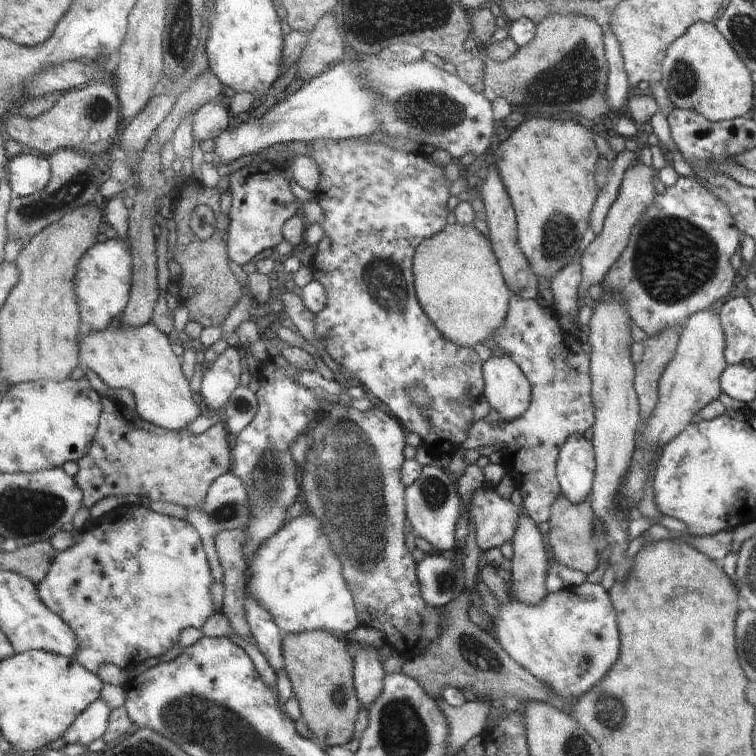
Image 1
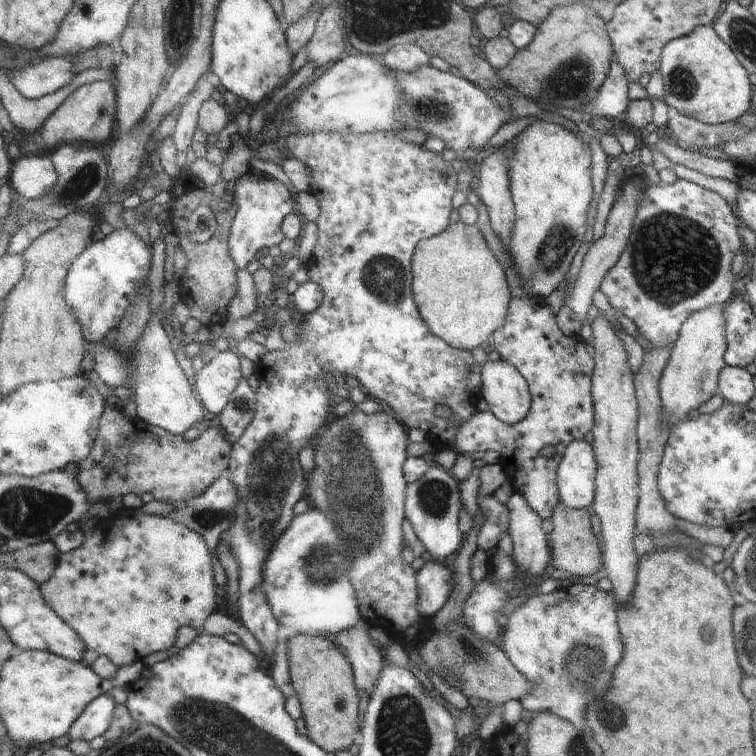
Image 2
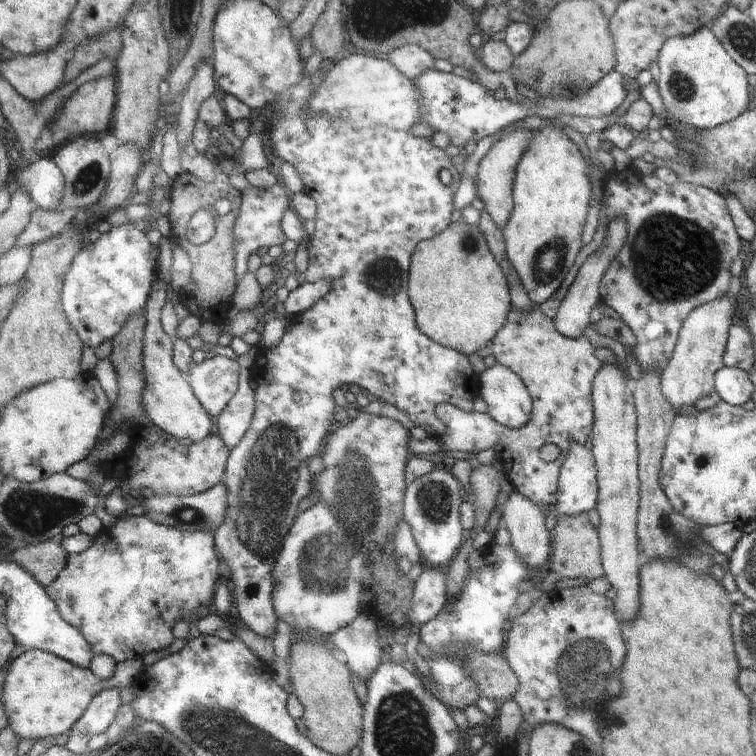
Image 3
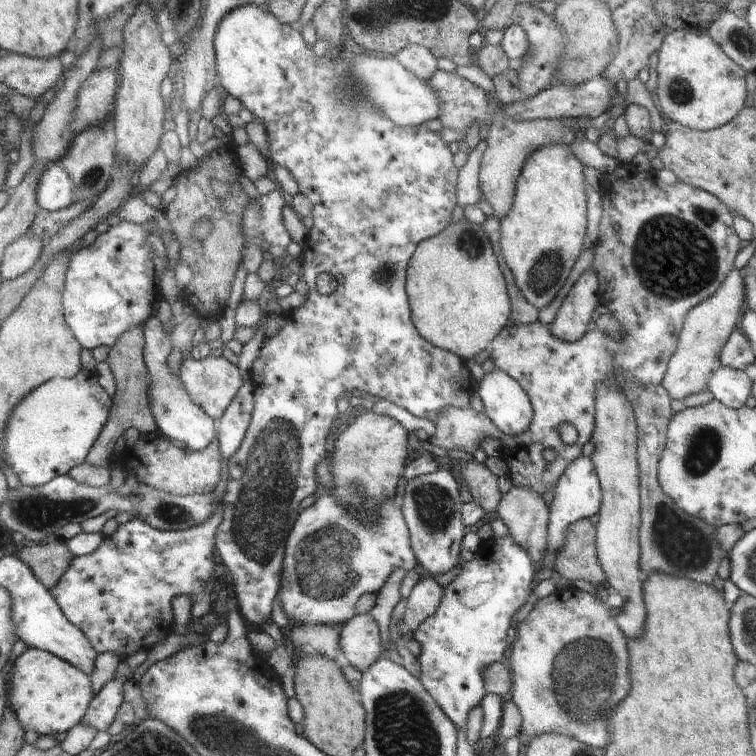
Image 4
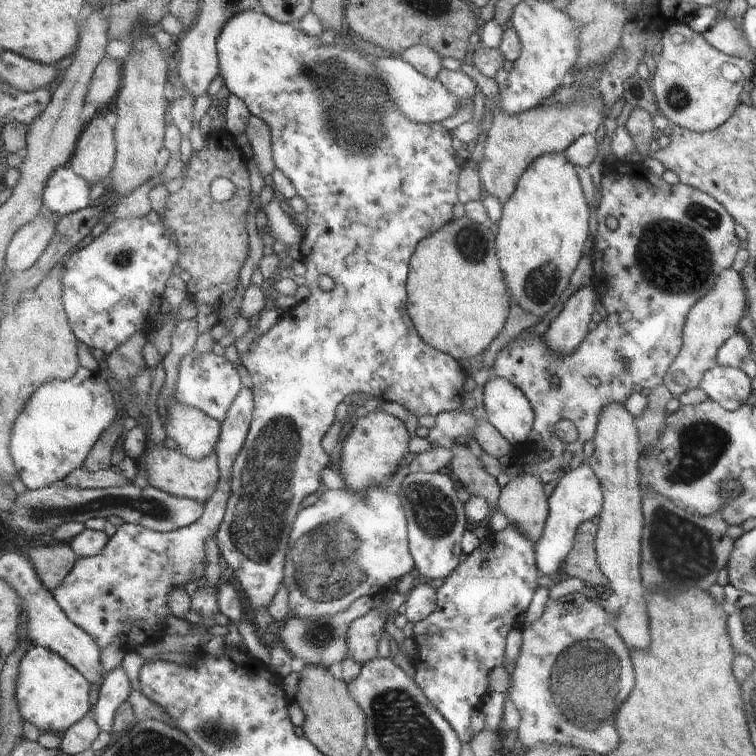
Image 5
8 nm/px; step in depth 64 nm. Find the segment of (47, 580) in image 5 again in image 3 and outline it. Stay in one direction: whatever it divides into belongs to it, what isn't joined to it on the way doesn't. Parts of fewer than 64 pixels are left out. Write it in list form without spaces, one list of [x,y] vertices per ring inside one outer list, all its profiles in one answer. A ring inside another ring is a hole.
[[[46,541],[35,545],[19,548],[7,556],[10,562],[19,562],[28,569],[45,587],[54,584],[60,572],[64,570],[70,553],[63,543]]]

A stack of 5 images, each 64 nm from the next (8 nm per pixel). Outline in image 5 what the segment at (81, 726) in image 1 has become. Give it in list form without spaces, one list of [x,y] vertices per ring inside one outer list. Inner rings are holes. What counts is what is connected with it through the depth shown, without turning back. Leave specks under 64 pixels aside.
[[[124,666],[116,668],[104,679],[98,704],[93,707],[94,718],[100,724],[101,730],[114,732],[115,720],[120,706],[129,700],[132,694],[132,680]]]

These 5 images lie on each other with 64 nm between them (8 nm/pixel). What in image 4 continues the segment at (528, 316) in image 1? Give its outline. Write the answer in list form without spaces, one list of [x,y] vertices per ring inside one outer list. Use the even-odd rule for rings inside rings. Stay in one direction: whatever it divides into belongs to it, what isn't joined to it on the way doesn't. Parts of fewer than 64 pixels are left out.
[[[629,161],[628,163],[620,163],[616,165],[614,171],[606,172],[601,176],[601,188],[604,190],[602,196],[603,200],[603,211],[602,216],[595,222],[595,242],[599,245],[599,249],[594,253],[593,264],[596,268],[596,274],[599,275],[599,285],[597,288],[597,298],[599,299],[599,304],[606,306],[610,312],[614,315],[614,318],[622,324],[624,328],[624,338],[622,342],[618,343],[618,340],[612,340],[610,336],[606,335],[606,332],[589,331],[585,332],[584,336],[576,342],[566,342],[566,340],[560,340],[556,338],[554,334],[551,334],[548,324],[542,324],[540,320],[526,324],[516,324],[514,320],[508,322],[508,328],[504,329],[498,337],[492,341],[492,347],[490,348],[491,354],[490,359],[493,361],[495,368],[500,368],[500,370],[507,371],[512,378],[519,382],[527,394],[530,396],[531,405],[534,407],[534,420],[531,422],[530,428],[518,436],[508,436],[504,432],[498,431],[498,428],[492,424],[492,420],[488,418],[484,413],[478,412],[475,409],[460,409],[452,406],[444,408],[442,412],[436,419],[436,430],[434,434],[428,438],[430,444],[442,448],[442,450],[460,450],[461,452],[468,452],[472,454],[477,448],[481,448],[484,438],[486,436],[494,437],[499,439],[503,444],[502,454],[506,466],[508,466],[508,477],[513,482],[514,485],[520,488],[528,488],[528,490],[534,490],[536,494],[543,495],[550,491],[554,494],[556,485],[559,482],[560,476],[564,474],[564,470],[568,468],[568,464],[576,461],[579,456],[582,456],[582,446],[590,440],[591,434],[595,432],[595,405],[598,404],[598,384],[604,382],[604,384],[612,384],[614,382],[614,376],[620,374],[624,376],[626,381],[631,382],[634,386],[642,386],[644,384],[659,384],[666,374],[666,369],[668,368],[668,361],[672,358],[672,354],[676,350],[678,344],[678,334],[680,334],[685,317],[691,308],[694,308],[700,302],[707,301],[708,298],[714,297],[716,293],[719,292],[724,282],[727,281],[728,274],[732,272],[732,264],[734,264],[734,258],[736,254],[740,252],[740,240],[738,240],[738,235],[734,232],[732,228],[732,213],[730,208],[723,202],[722,199],[716,198],[716,195],[710,194],[706,190],[696,188],[695,186],[690,186],[688,183],[678,181],[672,184],[663,183],[656,175],[654,170],[641,170],[638,165]],[[570,423],[576,428],[578,432],[578,439],[573,445],[568,445],[568,442],[564,442],[564,438],[560,438],[558,427],[560,424]],[[544,447],[548,450],[554,450],[556,452],[556,457],[552,461],[545,462],[542,457],[542,451]]]

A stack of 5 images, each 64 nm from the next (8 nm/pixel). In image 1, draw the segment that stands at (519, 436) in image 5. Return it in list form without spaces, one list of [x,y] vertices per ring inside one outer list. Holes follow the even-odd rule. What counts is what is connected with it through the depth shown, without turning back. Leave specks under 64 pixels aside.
[[[496,351],[487,361],[484,361],[484,382],[486,383],[486,400],[498,414],[501,422],[520,418],[531,406],[532,386],[523,369],[508,355]]]

